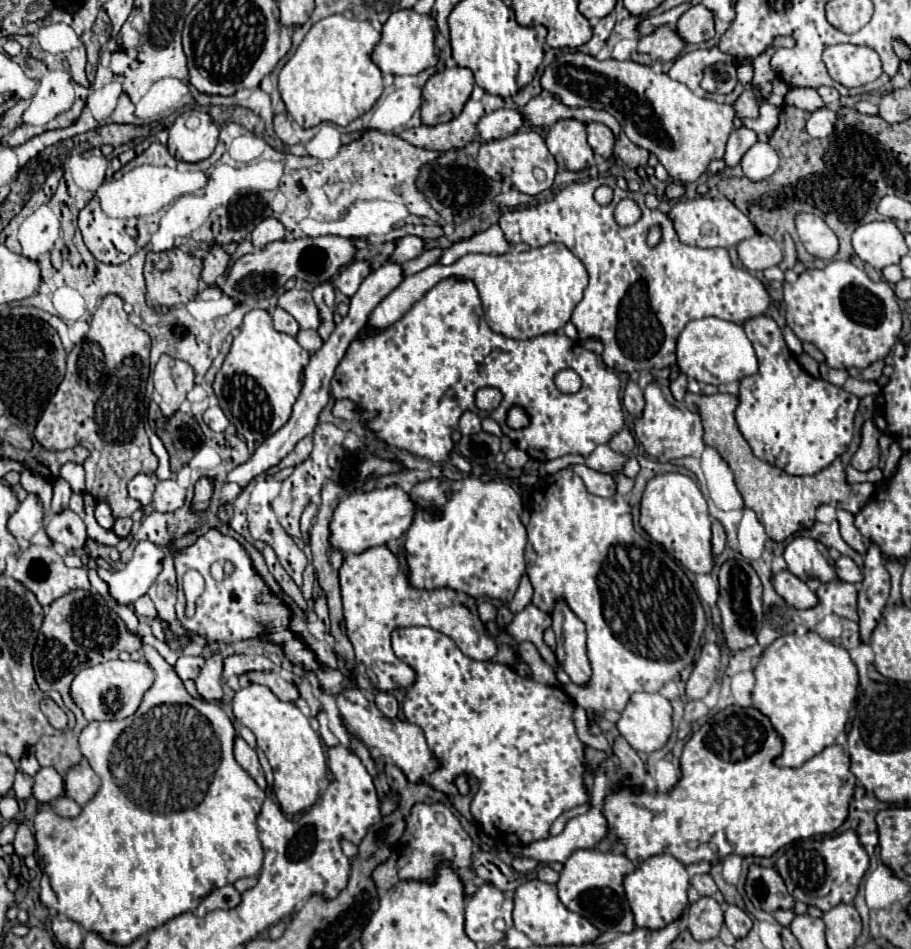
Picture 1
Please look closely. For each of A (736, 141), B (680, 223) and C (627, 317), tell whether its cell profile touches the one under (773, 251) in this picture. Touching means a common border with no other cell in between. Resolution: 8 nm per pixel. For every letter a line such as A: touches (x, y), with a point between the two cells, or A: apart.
A: apart
B: touches (744, 238)
C: touches (748, 270)

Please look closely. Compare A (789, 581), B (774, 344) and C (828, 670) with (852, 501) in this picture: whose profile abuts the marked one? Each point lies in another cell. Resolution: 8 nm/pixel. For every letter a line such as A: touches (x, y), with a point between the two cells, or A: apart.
A: apart
B: touches (765, 460)
C: apart

